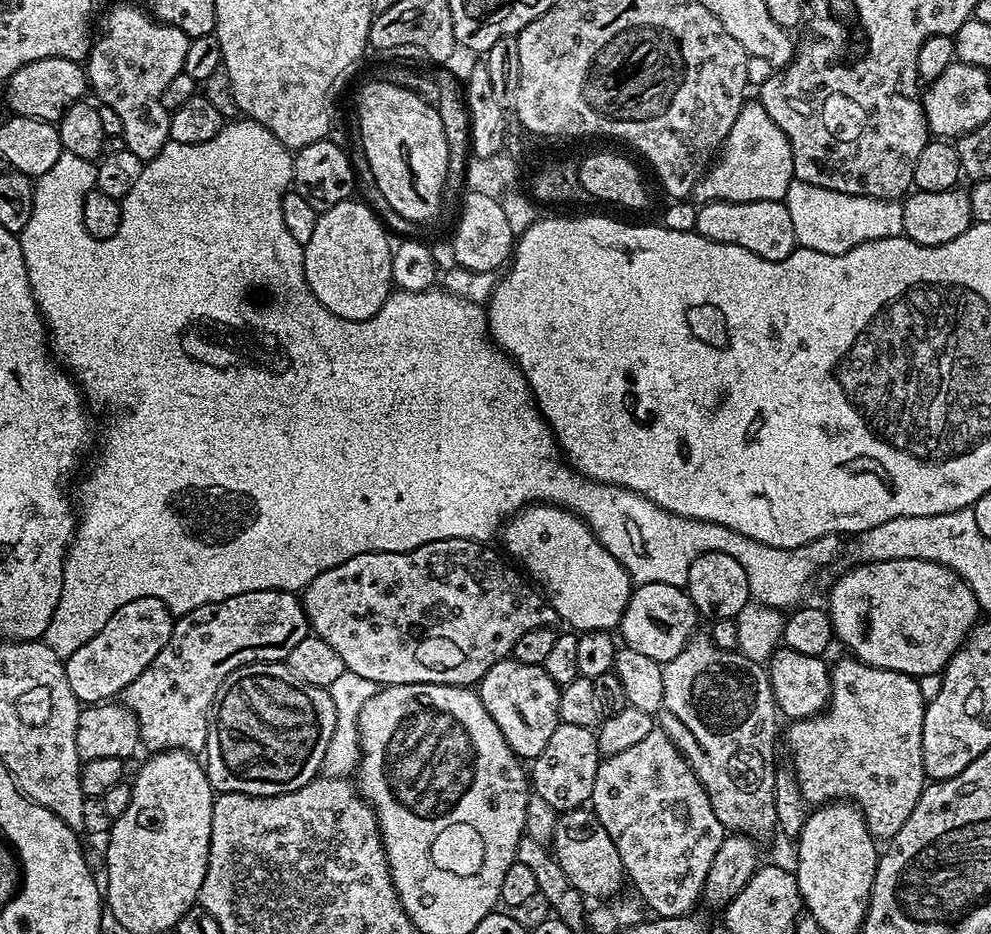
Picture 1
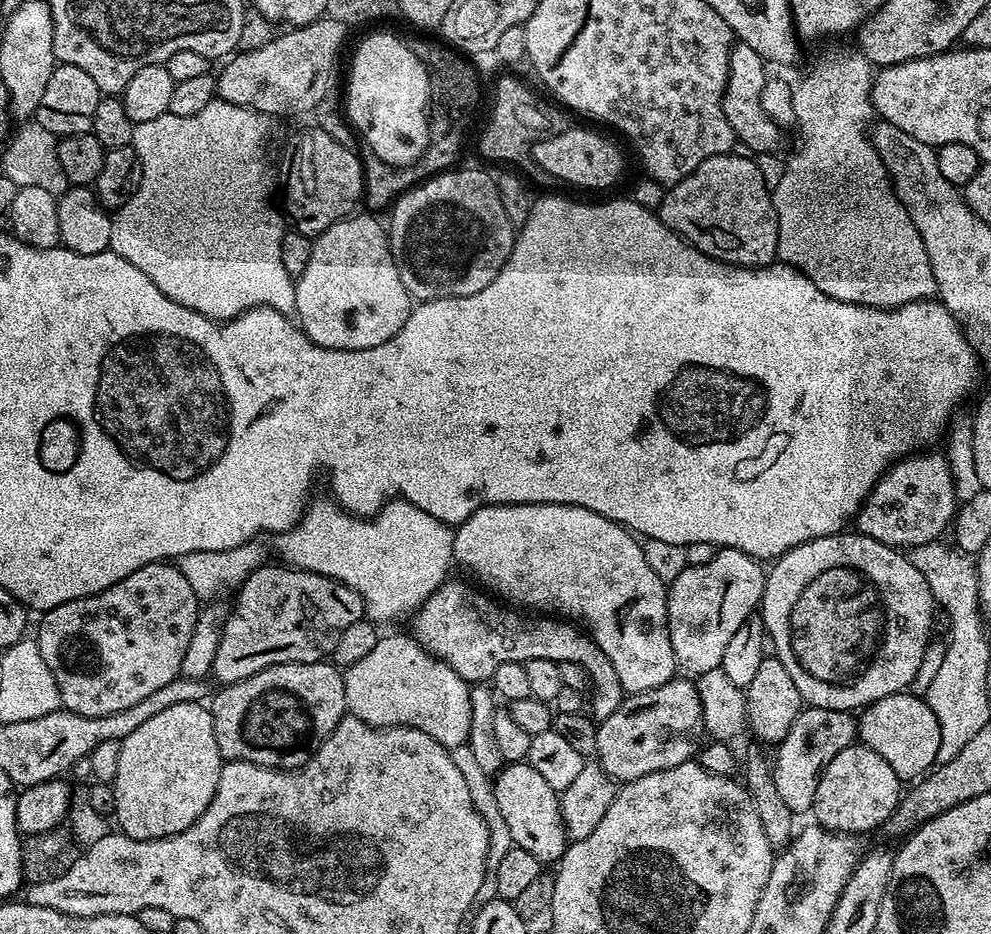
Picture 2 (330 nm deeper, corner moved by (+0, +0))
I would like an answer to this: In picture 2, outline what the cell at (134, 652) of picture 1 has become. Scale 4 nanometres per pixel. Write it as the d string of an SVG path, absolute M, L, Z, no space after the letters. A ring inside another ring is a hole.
M157 562L134 570L122 582L85 600L71 600L43 613L44 621L34 643L42 650L42 658L46 658L46 666L50 666L58 682L61 705L83 716L114 714L137 705L142 698L148 698L154 690L179 677L201 607L179 567L172 562Z

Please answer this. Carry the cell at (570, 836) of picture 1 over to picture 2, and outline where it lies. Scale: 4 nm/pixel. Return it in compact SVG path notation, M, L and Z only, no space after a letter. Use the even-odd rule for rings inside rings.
M512 762L502 767L494 777L494 787L498 798L498 810L502 810L502 818L506 822L506 830L510 830L510 838L515 847L530 850L534 858L542 862L559 861L566 847L566 817L560 809L560 797L550 786L550 782L542 779L542 774L534 770L526 762Z

